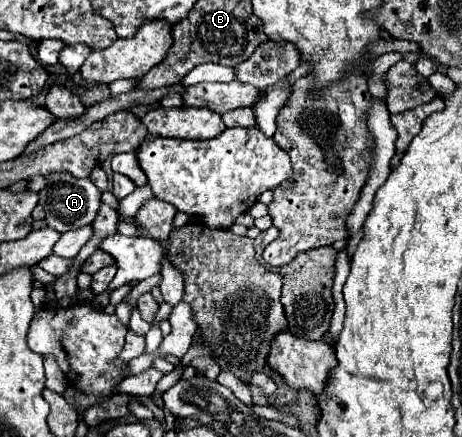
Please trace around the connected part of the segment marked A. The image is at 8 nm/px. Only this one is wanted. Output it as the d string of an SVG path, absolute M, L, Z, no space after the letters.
M50 172L44 178L48 184L38 192L38 206L46 210L48 228L54 228L58 232L78 230L82 226L88 226L96 218L100 206L100 190L92 184L92 180L76 178L70 172Z

